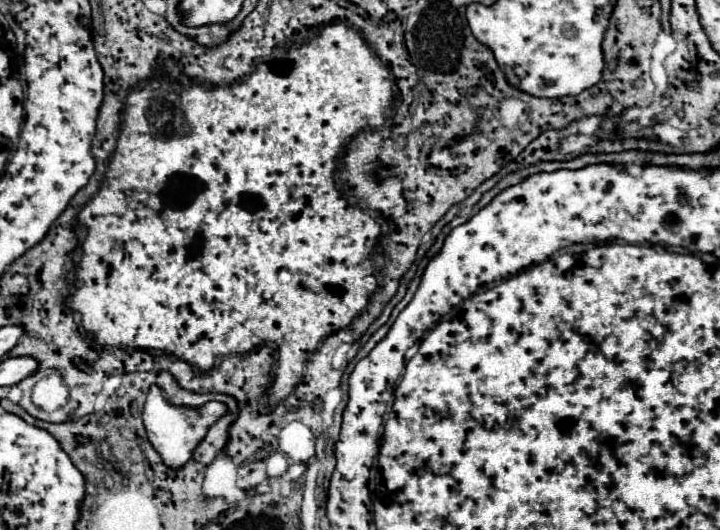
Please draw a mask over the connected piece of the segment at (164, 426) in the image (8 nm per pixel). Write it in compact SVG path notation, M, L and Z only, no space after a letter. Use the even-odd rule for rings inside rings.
M152 385L146 397L146 407L142 413L144 419L144 427L146 427L146 437L152 443L152 447L158 451L158 455L162 457L164 465L178 471L182 469L182 465L186 465L186 461L192 457L194 449L200 445L200 441L206 437L208 429L228 413L228 407L220 401L208 401L202 407L182 407L182 405L172 405L166 395L162 393L162 389L158 385Z

